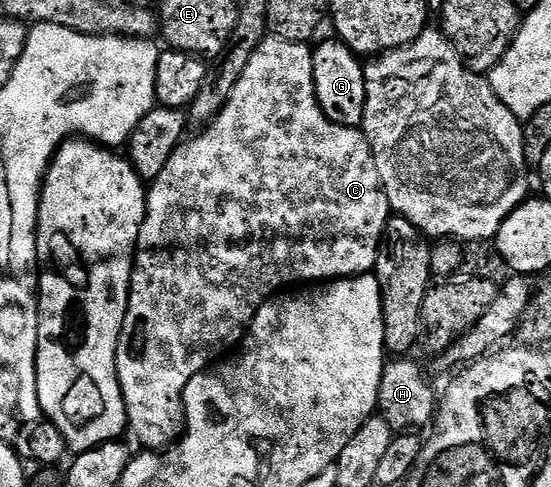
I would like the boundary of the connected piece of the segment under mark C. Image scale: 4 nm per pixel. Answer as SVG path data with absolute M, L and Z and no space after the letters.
M267 36L260 47L256 47L252 59L248 59L248 67L244 67L240 83L236 83L236 91L232 91L228 103L224 103L224 111L216 115L211 125L195 132L193 136L183 140L172 159L164 163L164 171L156 175L156 179L146 190L146 218L140 227L138 248L134 254L134 270L130 276L128 311L124 315L124 327L120 331L116 351L116 371L126 404L129 432L134 432L142 447L150 451L161 451L181 438L184 432L182 396L188 383L197 373L207 372L209 365L206 364L209 361L217 362L235 348L233 345L237 341L239 344L245 338L246 330L250 328L263 301L287 287L298 287L303 283L325 283L371 272L378 261L378 249L382 245L386 224L392 216L388 195L382 190L374 156L361 128L353 129L332 123L324 115L324 111L320 111L320 103L314 90L314 54L309 44Z

